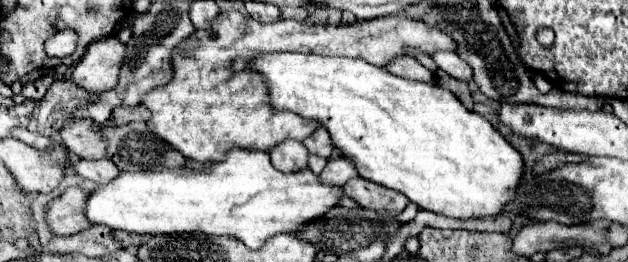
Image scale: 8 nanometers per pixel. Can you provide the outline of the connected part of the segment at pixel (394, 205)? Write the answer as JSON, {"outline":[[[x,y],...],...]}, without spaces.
{"outline":[[[364,178],[350,180],[344,186],[344,194],[348,198],[354,198],[362,208],[376,210],[378,214],[394,214],[396,216],[408,206],[406,196],[402,196],[400,192],[384,188],[374,182],[368,182]]]}

